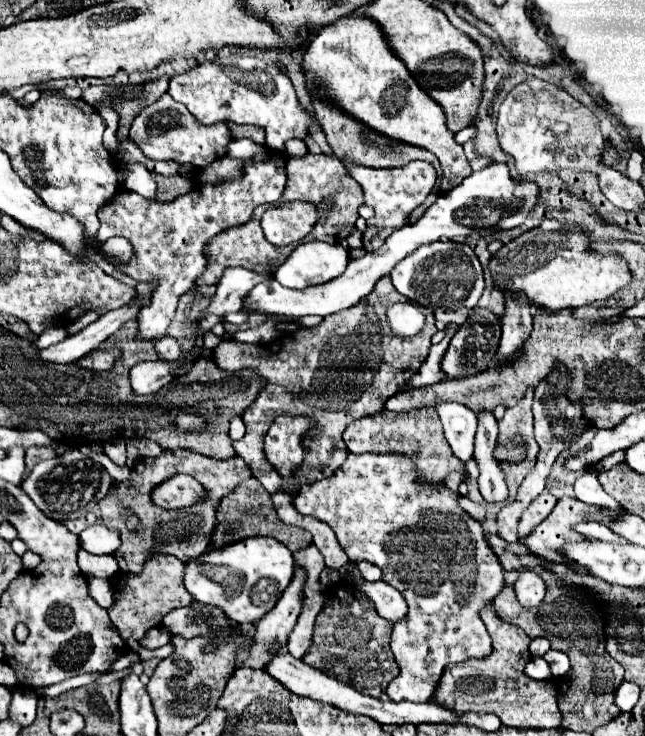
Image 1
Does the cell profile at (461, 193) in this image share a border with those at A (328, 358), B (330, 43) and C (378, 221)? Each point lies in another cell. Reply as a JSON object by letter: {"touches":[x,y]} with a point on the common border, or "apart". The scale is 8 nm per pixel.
{"A":{"touches":[360,301]},"B":{"touches":[459,184]},"C":{"touches":[387,238]}}

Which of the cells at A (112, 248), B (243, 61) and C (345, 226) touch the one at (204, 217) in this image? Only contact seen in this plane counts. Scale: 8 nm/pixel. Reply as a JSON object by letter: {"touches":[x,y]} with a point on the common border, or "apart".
{"A":{"touches":[129,243]},"B":{"touches":[273,149]},"C":{"touches":[286,181]}}

